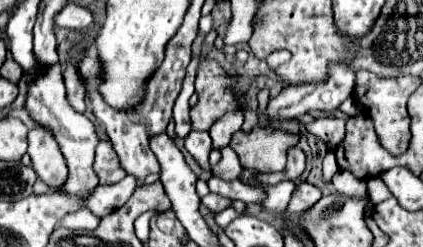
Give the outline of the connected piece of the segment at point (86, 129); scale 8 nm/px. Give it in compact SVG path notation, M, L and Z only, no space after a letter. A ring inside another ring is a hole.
M56 64L42 78L34 80L30 84L30 92L28 92L28 98L26 98L26 108L28 108L34 122L40 122L46 128L52 128L52 132L54 132L58 144L60 144L60 150L62 150L62 154L66 158L66 164L68 164L68 180L62 186L64 192L86 196L98 184L98 176L92 170L94 150L98 146L98 136L96 136L94 124L84 114L78 114L68 104L62 72L64 72L64 68L60 64Z

